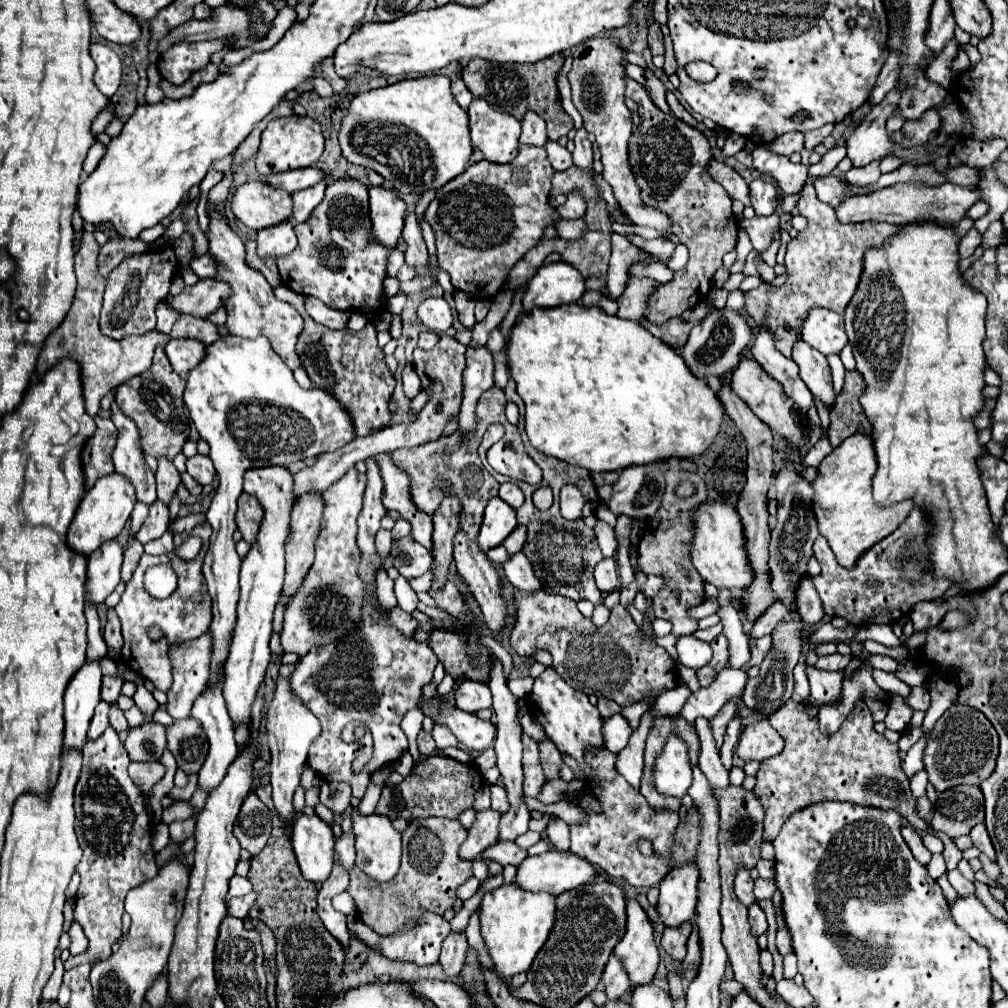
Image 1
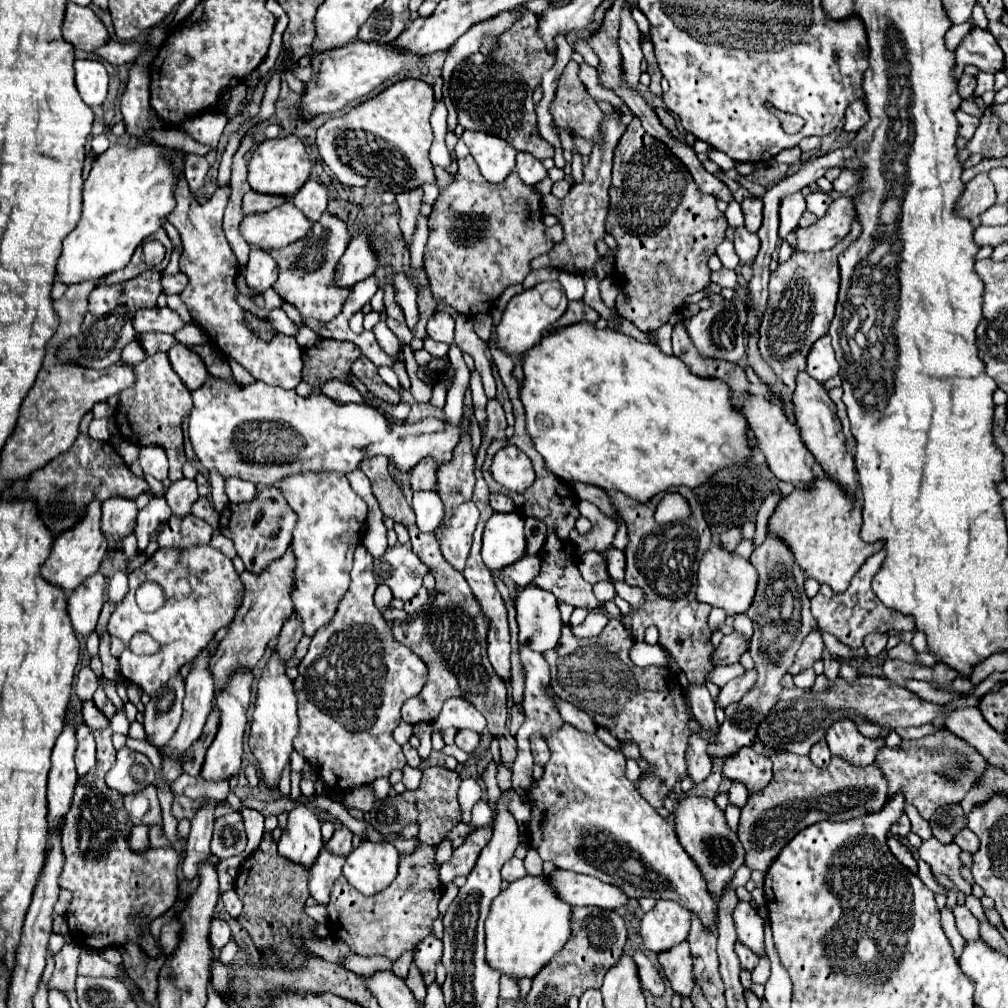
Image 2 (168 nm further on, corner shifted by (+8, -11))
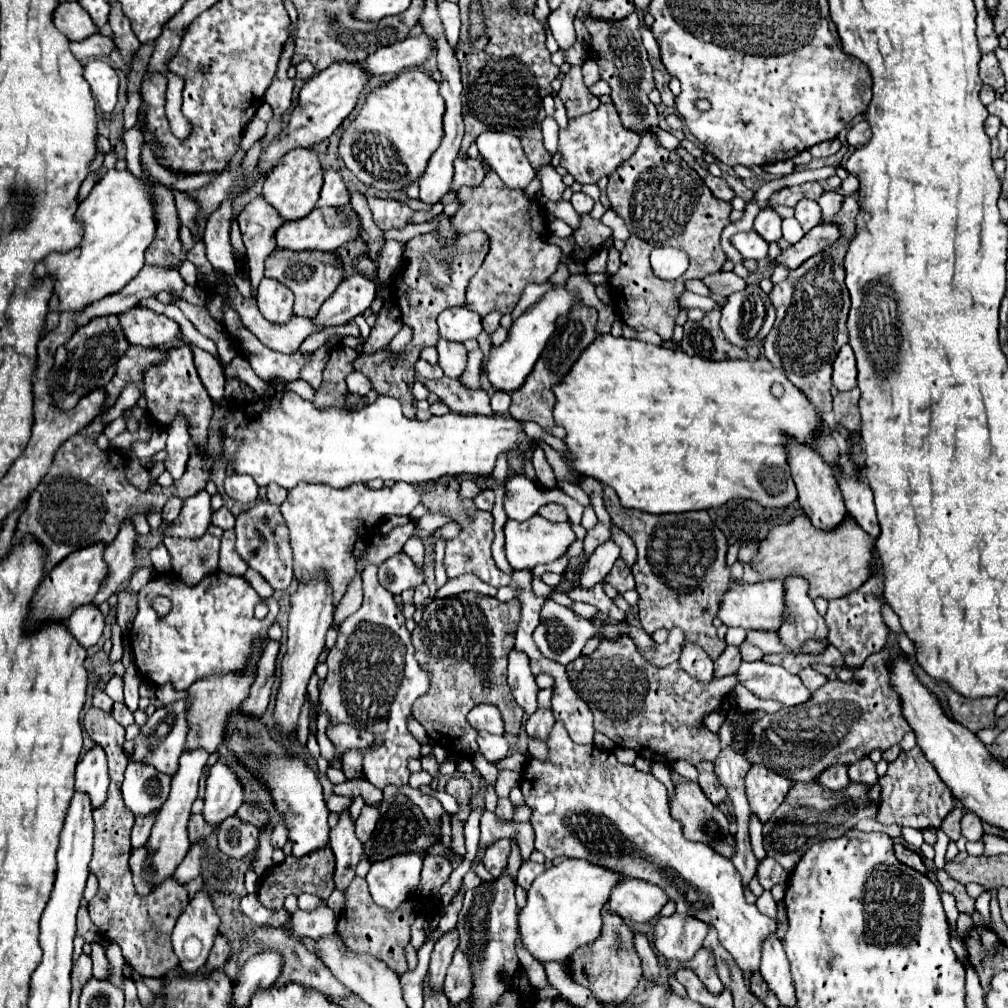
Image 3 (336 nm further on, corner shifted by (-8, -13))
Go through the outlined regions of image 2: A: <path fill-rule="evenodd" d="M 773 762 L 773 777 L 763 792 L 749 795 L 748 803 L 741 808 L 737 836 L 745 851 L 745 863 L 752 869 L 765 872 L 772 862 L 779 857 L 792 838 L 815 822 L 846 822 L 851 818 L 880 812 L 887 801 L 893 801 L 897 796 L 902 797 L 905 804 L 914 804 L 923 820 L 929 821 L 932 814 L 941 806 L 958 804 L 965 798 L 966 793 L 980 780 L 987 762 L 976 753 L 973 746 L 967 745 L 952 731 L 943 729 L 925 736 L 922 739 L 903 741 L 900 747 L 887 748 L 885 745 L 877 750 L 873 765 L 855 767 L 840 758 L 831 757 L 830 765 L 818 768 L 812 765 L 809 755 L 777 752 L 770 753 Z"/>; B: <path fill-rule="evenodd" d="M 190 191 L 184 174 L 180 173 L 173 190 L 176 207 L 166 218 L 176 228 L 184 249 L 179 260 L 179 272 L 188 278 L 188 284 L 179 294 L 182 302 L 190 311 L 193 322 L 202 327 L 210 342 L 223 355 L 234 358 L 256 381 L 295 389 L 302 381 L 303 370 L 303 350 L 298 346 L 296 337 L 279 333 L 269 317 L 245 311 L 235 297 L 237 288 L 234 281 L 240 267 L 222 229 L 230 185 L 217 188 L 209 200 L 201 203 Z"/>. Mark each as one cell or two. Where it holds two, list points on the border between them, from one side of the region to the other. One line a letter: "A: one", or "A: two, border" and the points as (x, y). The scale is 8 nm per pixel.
A: two, border (873, 765), (883, 776), (884, 784), (887, 787), (887, 800)
B: two, border (245, 311), (243, 313), (244, 322), (257, 337), (264, 341), (269, 341), (278, 332)

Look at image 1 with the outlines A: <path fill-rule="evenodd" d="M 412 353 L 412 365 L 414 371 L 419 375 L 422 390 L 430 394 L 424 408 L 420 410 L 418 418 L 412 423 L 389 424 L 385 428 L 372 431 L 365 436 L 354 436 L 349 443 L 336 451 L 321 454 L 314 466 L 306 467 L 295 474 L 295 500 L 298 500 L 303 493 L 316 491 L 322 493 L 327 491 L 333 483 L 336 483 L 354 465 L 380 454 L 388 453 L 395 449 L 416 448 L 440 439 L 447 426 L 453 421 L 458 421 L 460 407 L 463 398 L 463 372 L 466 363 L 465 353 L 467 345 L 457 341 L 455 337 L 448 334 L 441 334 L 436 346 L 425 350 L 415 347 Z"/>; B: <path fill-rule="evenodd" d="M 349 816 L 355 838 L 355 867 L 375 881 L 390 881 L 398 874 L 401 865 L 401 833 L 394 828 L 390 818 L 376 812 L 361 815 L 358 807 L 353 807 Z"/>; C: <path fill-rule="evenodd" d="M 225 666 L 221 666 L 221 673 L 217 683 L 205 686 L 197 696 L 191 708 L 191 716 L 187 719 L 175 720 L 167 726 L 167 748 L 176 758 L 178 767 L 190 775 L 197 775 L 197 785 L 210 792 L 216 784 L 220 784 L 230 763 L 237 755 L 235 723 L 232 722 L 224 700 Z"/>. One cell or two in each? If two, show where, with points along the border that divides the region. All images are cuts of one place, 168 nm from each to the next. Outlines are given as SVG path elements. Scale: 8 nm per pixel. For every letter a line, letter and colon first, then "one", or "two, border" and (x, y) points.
A: one
B: one
C: two, border (191, 717), (200, 724), (208, 743), (207, 754), (197, 774)

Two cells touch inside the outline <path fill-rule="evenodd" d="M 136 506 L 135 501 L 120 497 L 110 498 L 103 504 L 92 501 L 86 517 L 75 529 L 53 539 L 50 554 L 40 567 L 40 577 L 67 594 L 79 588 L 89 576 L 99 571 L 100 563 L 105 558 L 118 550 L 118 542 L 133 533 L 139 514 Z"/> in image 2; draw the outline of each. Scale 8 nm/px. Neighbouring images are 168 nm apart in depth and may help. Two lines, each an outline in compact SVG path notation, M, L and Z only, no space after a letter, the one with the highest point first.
M120 497L110 498L101 505L101 534L108 541L105 558L118 550L118 542L133 533L139 514L136 506L135 501Z
M92 501L87 508L86 517L75 529L53 539L50 554L40 567L40 577L64 590L64 593L69 594L83 585L89 576L99 571L100 563L105 559L108 541L105 541L104 534L101 534L101 505L100 502Z

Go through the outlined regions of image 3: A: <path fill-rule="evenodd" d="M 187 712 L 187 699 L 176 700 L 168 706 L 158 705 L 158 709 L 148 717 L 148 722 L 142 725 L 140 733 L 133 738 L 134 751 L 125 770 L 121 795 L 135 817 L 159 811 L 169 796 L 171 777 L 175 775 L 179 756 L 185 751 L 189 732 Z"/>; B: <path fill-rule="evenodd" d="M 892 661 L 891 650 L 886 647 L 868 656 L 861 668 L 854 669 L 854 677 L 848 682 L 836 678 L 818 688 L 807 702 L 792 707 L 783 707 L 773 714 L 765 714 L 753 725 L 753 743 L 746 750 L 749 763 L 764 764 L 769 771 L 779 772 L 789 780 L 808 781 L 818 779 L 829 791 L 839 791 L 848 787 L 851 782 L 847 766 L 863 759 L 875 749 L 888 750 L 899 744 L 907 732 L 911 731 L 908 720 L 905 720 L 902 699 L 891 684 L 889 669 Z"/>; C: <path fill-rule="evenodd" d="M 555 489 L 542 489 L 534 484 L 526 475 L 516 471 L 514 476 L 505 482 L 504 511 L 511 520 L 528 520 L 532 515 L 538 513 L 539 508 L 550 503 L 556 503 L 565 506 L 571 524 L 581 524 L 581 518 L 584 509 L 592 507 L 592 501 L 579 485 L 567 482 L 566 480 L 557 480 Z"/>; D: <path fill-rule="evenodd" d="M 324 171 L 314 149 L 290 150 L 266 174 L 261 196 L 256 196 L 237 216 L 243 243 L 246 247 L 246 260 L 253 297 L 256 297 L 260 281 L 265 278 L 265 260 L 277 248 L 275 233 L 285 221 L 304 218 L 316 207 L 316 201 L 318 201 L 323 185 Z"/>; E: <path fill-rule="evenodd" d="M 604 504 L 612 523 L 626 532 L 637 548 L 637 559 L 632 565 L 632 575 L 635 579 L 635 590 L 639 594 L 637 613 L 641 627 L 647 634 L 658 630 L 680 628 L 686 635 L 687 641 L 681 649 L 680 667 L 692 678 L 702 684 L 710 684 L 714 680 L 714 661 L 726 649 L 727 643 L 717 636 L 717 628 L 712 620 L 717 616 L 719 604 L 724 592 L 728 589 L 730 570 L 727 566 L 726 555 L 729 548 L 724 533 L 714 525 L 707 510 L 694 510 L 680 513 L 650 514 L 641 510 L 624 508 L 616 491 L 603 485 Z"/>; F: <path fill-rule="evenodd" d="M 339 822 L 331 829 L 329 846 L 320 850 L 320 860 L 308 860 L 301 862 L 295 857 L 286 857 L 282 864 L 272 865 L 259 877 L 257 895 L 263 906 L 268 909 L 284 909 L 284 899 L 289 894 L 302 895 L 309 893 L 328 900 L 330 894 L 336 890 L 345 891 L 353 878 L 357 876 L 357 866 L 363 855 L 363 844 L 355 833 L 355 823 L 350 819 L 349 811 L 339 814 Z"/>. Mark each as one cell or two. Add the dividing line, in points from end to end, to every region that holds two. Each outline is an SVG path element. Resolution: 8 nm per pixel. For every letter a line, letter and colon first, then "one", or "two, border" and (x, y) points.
A: two, border (130, 758), (149, 763), (170, 777)
B: two, border (846, 767), (842, 763), (832, 764), (826, 767), (817, 776), (818, 778)
C: two, border (557, 487), (576, 499), (585, 508)
D: two, border (262, 195), (274, 208), (284, 221)
E: two, border (687, 641), (695, 643), (713, 661)
F: two, border (329, 846), (334, 857), (332, 878), (335, 887)

